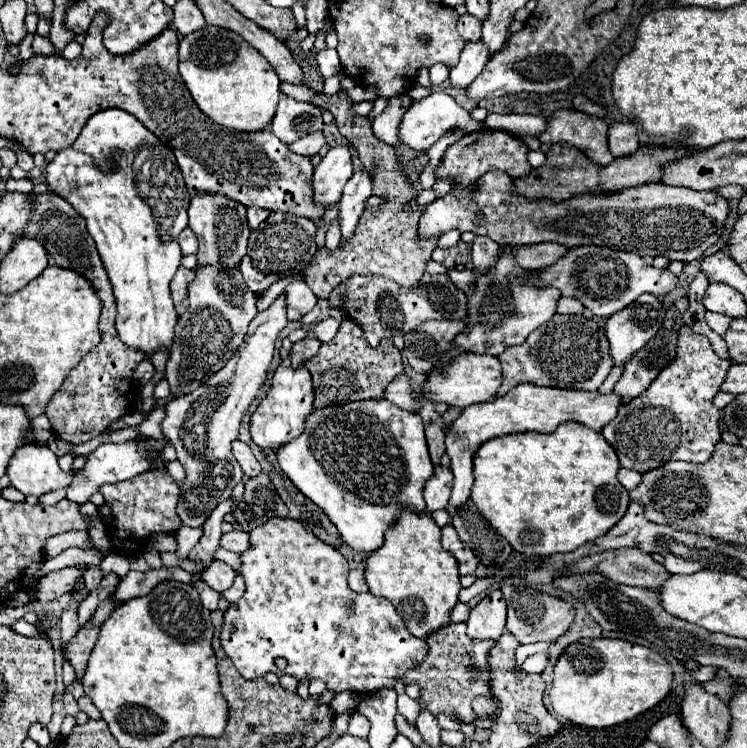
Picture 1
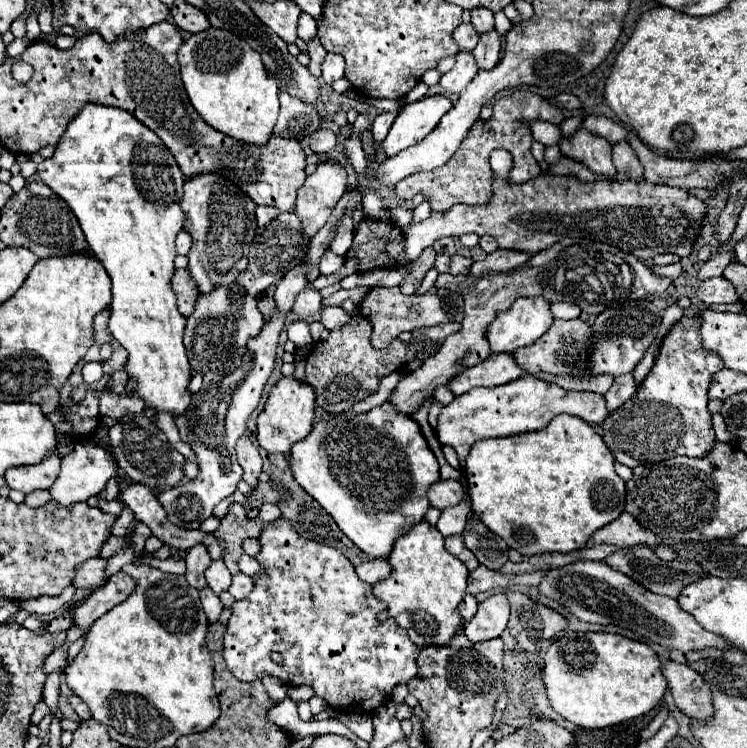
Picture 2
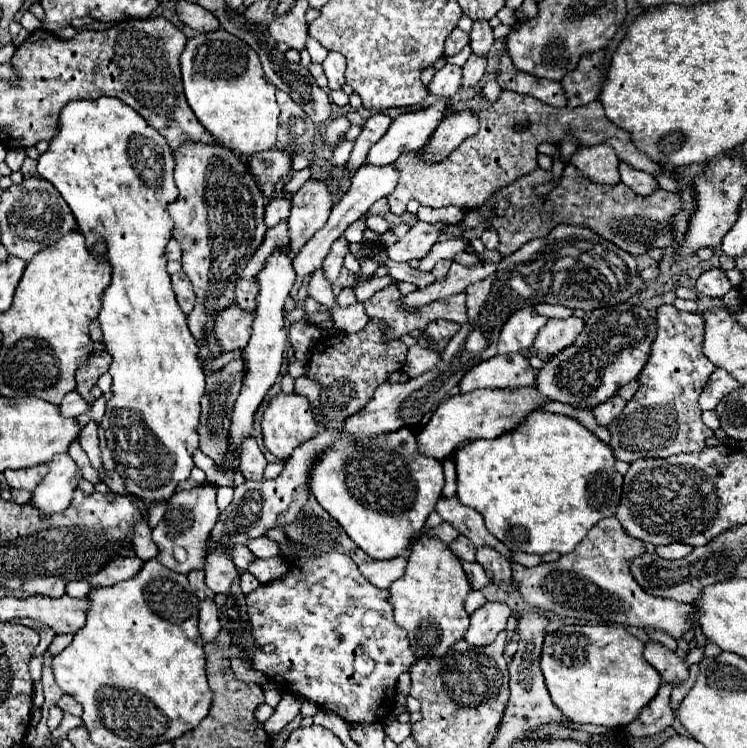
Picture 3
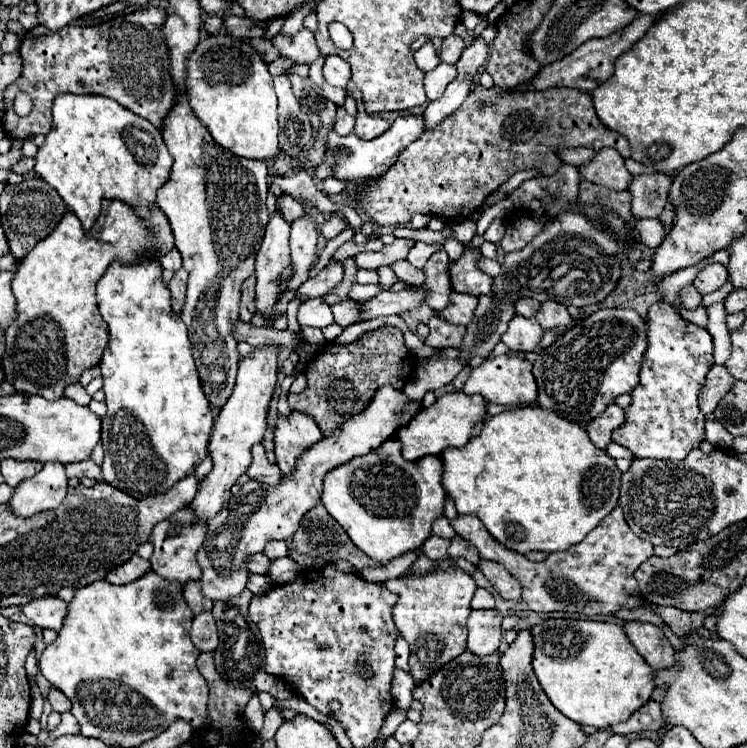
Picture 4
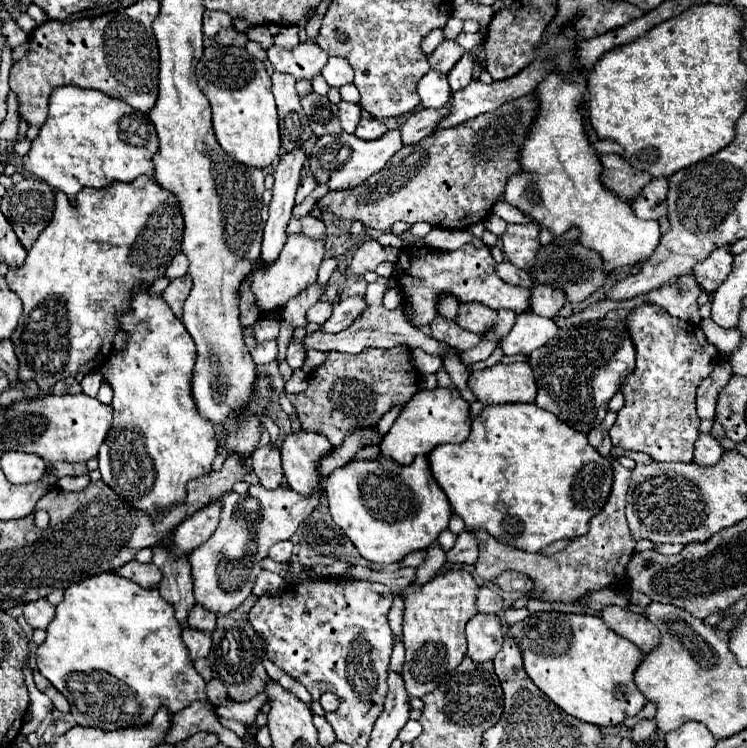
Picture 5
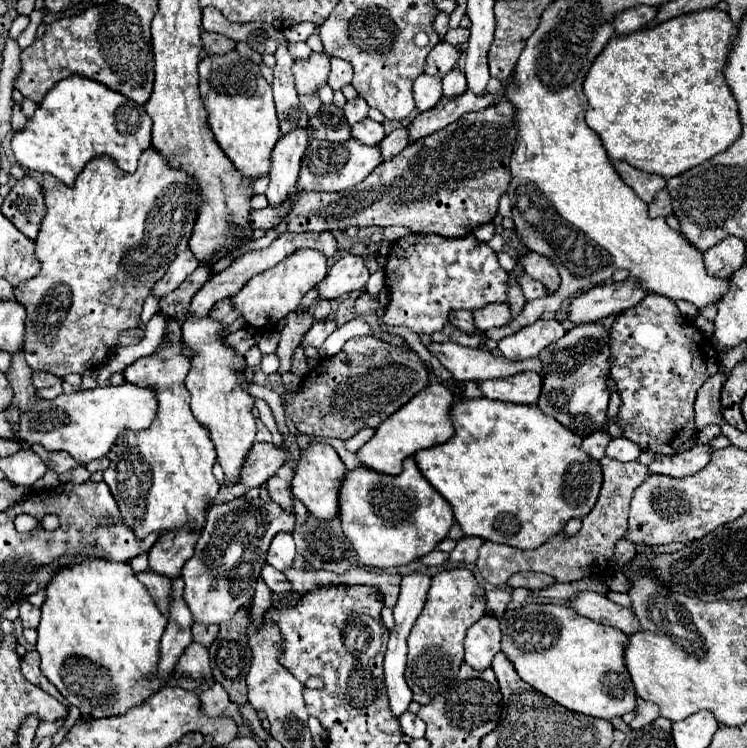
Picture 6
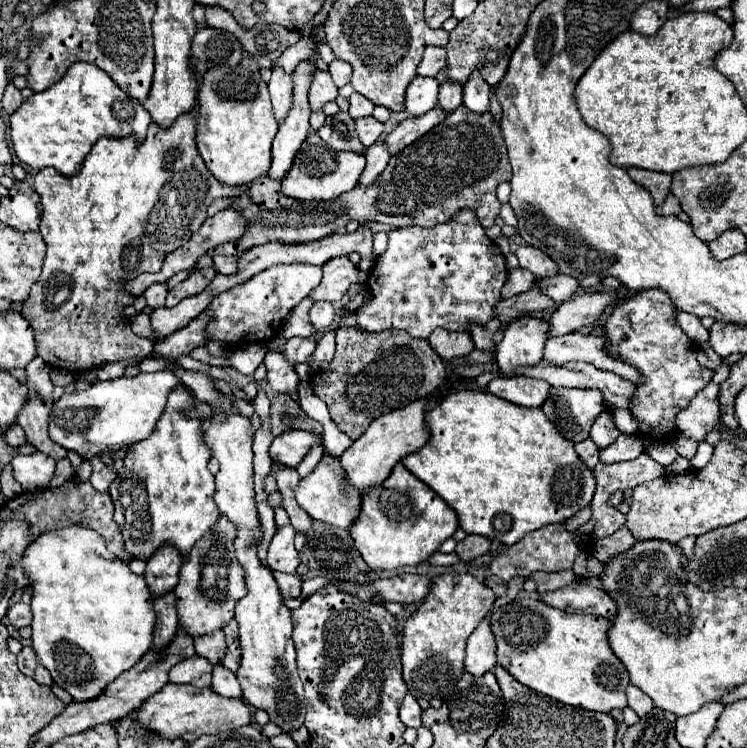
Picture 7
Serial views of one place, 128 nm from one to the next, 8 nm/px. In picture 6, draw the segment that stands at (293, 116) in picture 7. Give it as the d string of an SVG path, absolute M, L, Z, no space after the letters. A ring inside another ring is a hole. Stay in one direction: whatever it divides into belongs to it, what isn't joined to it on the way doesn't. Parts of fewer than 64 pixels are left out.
M302 128L278 140L272 154L272 170L268 174L270 186L266 190L270 206L280 206L284 200L288 200L290 192L296 188L300 176L300 162L306 146L308 146L308 134Z

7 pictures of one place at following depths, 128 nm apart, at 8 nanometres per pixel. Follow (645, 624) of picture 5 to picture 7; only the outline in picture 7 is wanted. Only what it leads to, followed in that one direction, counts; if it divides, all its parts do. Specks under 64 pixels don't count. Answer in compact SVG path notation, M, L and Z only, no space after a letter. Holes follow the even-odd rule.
M570 584L556 592L548 592L542 596L542 600L548 606L556 606L564 612L576 612L576 614L596 614L604 616L608 620L614 620L616 616L616 602L602 590L592 588L588 584Z

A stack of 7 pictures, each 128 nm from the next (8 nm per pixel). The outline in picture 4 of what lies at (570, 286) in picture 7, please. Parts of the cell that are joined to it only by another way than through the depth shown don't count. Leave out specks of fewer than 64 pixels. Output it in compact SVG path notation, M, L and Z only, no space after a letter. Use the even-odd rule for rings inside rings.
M480 256L480 260L476 262L476 266L478 266L478 270L482 270L484 274L488 274L488 276L500 276L500 270L502 270L502 266L496 262L496 260L490 260L490 258L484 258L484 256Z

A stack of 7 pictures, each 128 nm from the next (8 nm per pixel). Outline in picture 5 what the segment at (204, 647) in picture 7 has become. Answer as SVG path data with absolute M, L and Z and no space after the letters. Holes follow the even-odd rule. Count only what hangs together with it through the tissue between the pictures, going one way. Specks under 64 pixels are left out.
M196 604L190 612L188 612L188 626L196 628L196 630L204 630L204 632L212 632L216 626L216 614L212 614L210 610L206 610L204 606Z

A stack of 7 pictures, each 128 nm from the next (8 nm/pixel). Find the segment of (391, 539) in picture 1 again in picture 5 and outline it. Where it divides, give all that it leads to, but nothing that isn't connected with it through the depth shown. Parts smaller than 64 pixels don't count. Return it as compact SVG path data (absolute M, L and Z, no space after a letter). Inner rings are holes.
M466 570L438 574L424 586L414 586L404 592L404 684L408 700L422 698L424 694L436 690L442 678L462 662L466 654L464 626L478 612L476 592L478 584Z

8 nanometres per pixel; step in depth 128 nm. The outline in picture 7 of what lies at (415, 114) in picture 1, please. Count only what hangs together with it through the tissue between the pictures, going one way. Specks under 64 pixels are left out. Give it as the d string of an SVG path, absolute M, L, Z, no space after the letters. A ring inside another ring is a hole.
M314 132L306 138L300 152L296 154L292 172L282 180L282 192L290 198L298 200L334 200L336 196L352 190L358 184L358 178L366 166L366 158L362 152L338 152L328 148Z

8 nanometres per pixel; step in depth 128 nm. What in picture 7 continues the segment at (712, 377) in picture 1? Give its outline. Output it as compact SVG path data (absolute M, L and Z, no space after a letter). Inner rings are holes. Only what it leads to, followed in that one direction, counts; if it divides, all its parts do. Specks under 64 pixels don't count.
M642 290L628 298L624 298L612 312L612 316L604 324L606 340L608 340L608 356L620 360L624 364L634 366L642 376L642 384L636 384L636 392L630 402L630 414L638 422L638 432L648 436L654 442L672 444L678 438L676 432L676 414L688 406L688 402L712 380L714 370L702 368L696 360L698 344L684 334L684 330L676 322L676 306L664 290Z

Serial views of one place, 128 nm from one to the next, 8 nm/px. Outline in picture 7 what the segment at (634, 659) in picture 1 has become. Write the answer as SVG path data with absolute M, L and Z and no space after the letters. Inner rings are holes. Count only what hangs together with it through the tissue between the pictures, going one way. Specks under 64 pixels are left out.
M526 598L496 608L490 624L498 644L498 664L524 686L562 704L592 712L610 712L628 704L626 686L630 678L608 644L610 620L592 614L568 614L540 600Z

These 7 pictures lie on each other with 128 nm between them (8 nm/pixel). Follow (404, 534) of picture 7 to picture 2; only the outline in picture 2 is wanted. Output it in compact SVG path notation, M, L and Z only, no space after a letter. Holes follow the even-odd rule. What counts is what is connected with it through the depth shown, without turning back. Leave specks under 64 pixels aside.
M390 404L352 416L338 414L332 420L316 422L304 440L292 444L288 466L294 480L334 518L342 532L372 558L386 558L394 540L424 520L430 506L426 492L430 484L440 480L436 456L432 454L420 424L410 416L396 412Z

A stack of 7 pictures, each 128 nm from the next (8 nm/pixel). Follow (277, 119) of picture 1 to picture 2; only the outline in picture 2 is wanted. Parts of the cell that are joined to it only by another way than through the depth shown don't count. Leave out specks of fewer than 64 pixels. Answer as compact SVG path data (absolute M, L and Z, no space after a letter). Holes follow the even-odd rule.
M280 92L280 114L274 126L274 134L282 138L302 140L320 128L318 112L286 92Z

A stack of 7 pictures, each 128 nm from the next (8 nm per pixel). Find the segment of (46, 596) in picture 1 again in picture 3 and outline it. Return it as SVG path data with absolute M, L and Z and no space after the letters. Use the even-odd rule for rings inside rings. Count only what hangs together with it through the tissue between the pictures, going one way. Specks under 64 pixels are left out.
M116 556L116 560L112 558L106 568L102 568L100 572L88 576L86 582L90 586L114 586L116 582L122 582L126 578L132 578L142 564L144 562L138 556L132 556L132 558Z

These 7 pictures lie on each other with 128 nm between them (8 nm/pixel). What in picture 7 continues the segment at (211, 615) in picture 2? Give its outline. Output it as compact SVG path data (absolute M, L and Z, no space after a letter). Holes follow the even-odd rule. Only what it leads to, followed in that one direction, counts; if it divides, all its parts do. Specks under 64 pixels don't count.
M192 656L178 662L170 670L170 682L176 684L192 684L196 688L208 688L212 680L212 664L202 656Z

